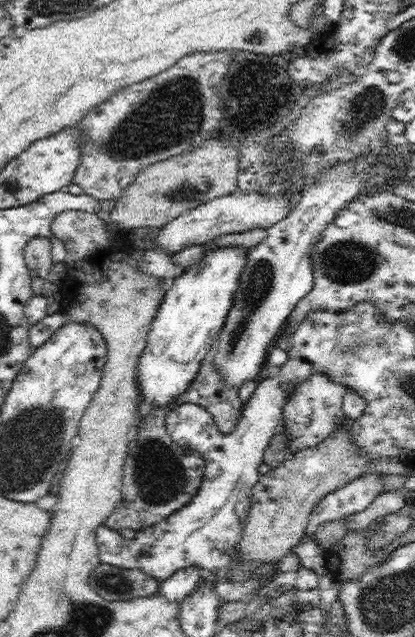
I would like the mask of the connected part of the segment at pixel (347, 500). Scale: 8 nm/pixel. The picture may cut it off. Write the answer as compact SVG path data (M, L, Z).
M368 472L327 494L312 508L306 527L308 536L314 535L321 524L366 510L374 498L383 492L383 476L379 472Z

